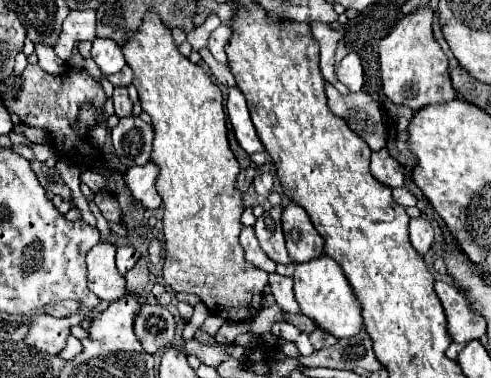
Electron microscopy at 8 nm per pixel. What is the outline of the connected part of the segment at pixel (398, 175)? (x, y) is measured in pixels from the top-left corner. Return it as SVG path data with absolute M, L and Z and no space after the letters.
M385 148L371 154L371 174L375 180L389 188L399 188L405 182L403 166L395 158L391 158Z

